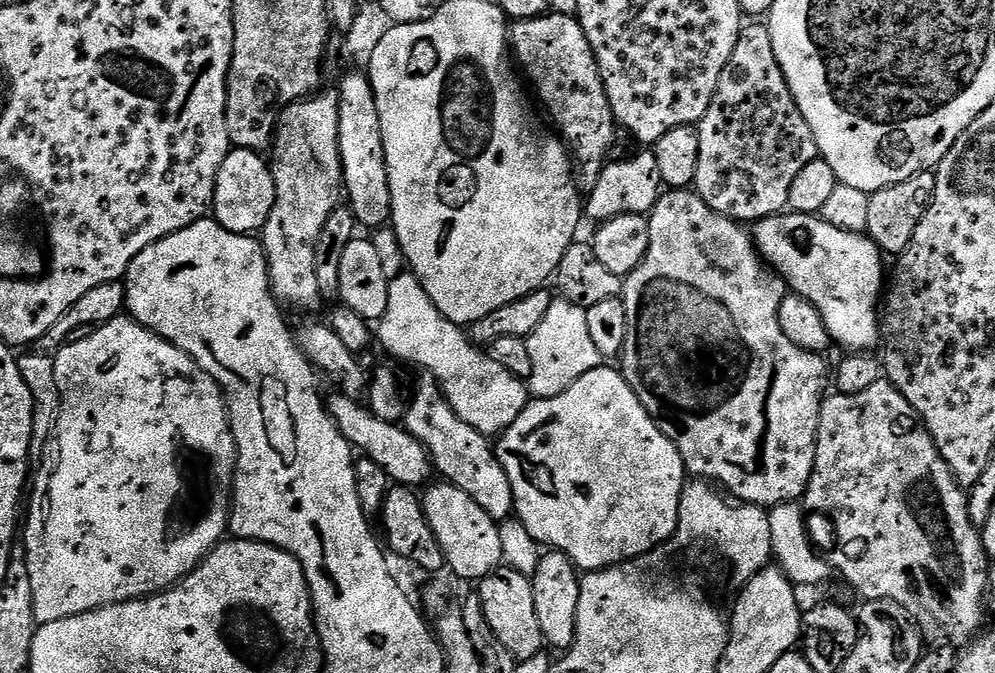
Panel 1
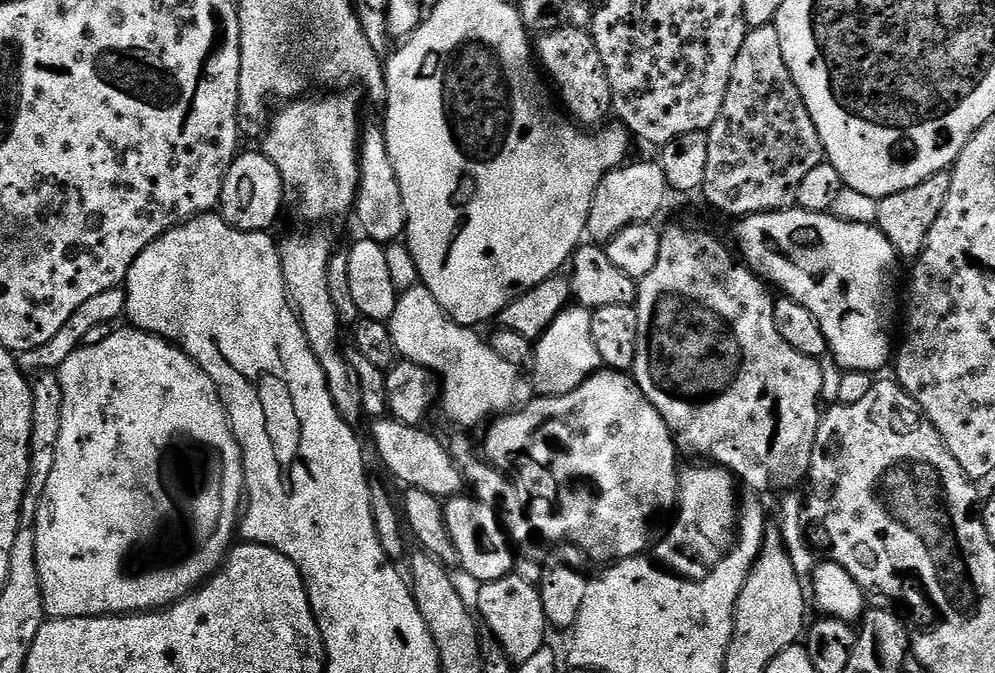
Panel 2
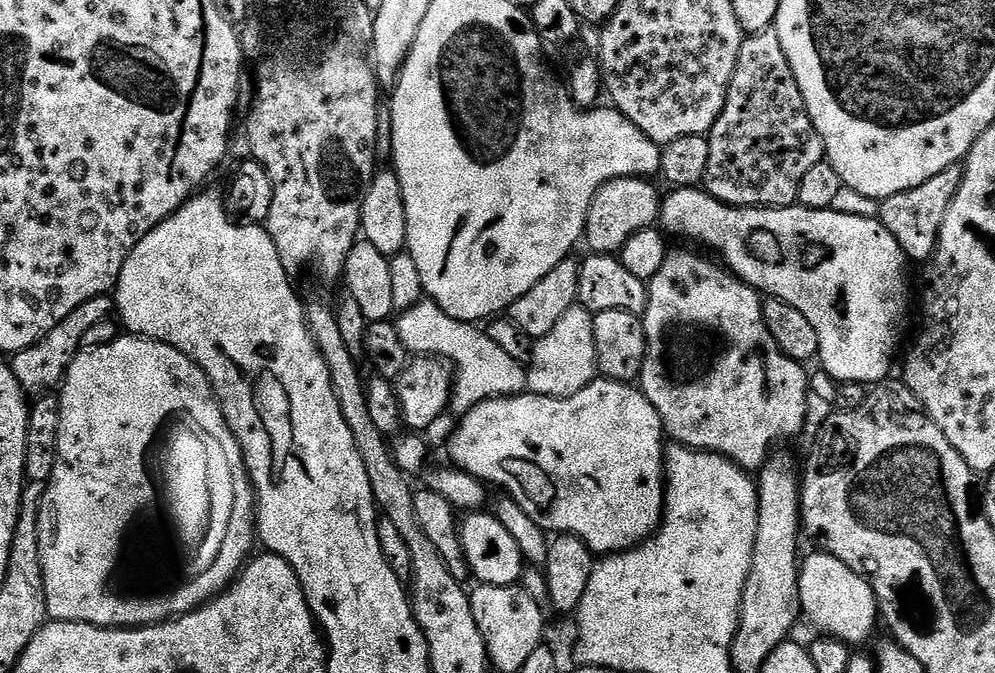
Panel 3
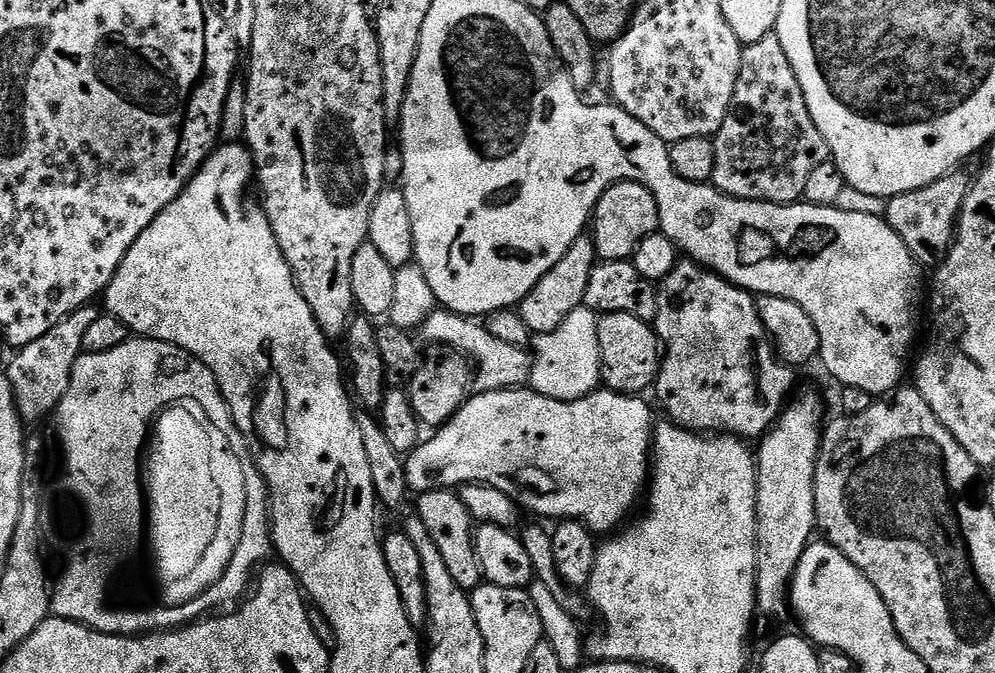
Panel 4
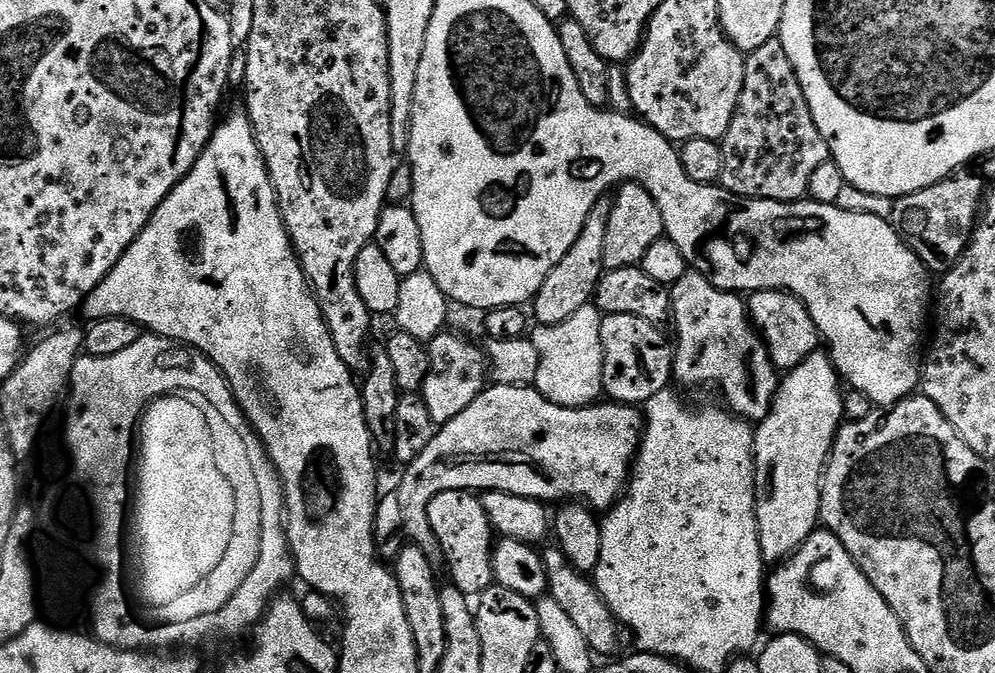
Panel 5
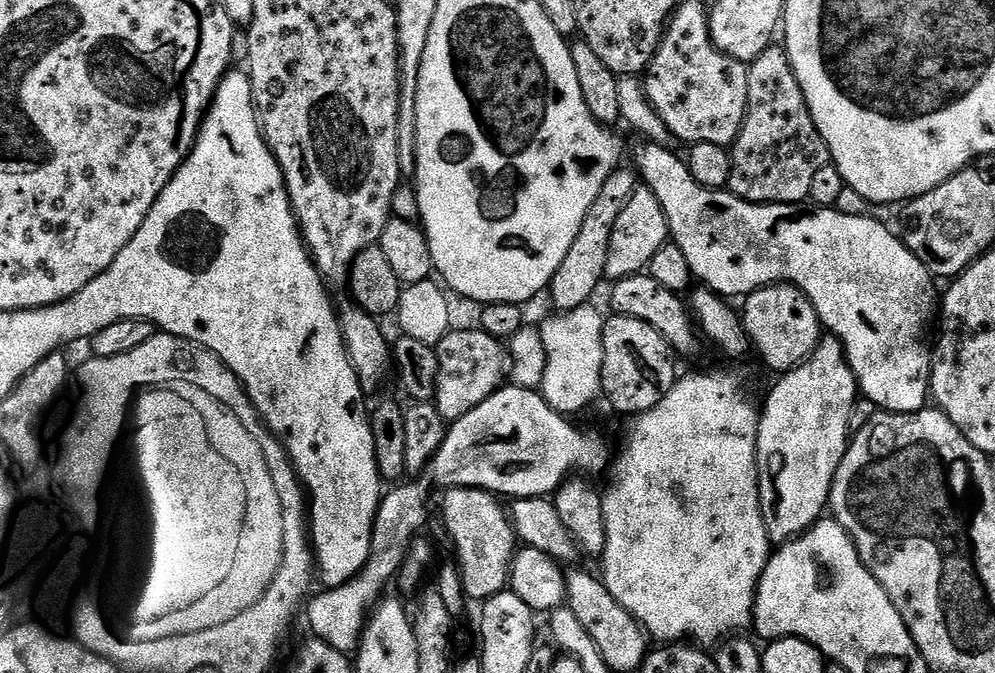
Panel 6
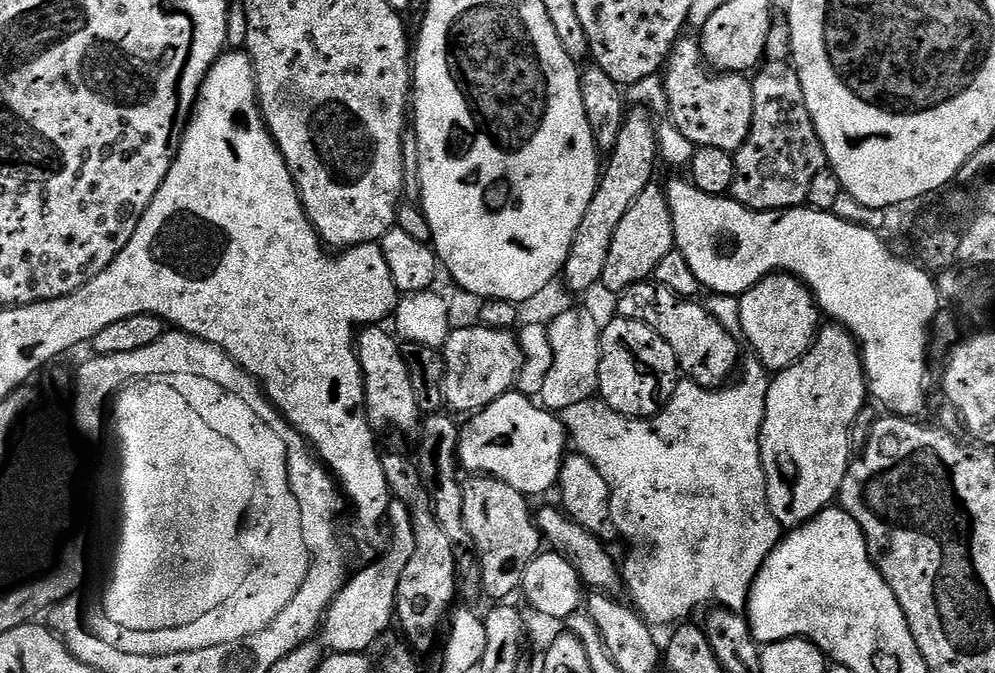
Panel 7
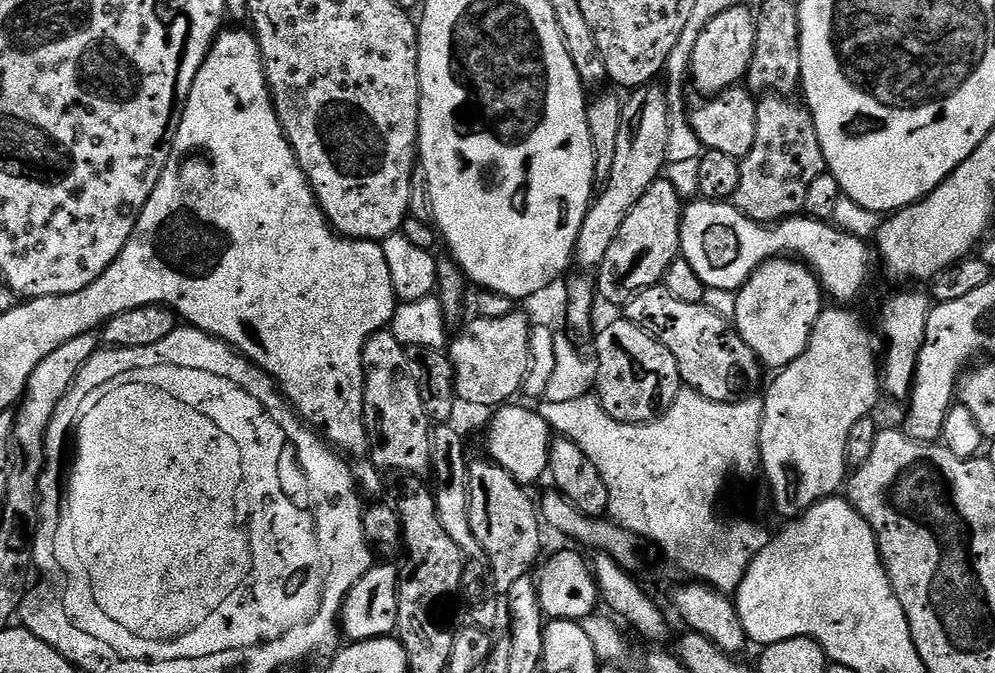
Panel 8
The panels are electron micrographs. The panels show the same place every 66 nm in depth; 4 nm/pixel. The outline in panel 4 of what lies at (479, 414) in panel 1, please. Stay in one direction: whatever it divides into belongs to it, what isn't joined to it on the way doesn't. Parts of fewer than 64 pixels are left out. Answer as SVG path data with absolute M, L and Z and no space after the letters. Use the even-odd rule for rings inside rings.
M413 262L396 269L394 278L394 306L390 313L390 320L397 328L416 330L424 320L425 341L433 340L433 345L456 348L474 362L474 384L482 392L501 392L506 387L505 381L500 381L500 356L508 355L508 360L514 367L520 368L524 364L525 349L518 346L506 347L500 339L494 338L490 330L484 328L483 323L475 319L459 316L457 312L437 310L434 290L430 290L430 282L426 282L426 274L422 274L419 264ZM581 306L558 326L550 334L536 336L534 340L534 349L536 348L536 357L532 360L532 381L530 387L532 391L542 394L546 398L555 400L581 400L586 398L591 392L597 391L601 387L600 379L600 342L598 340L598 326L600 325L600 316L594 310Z

